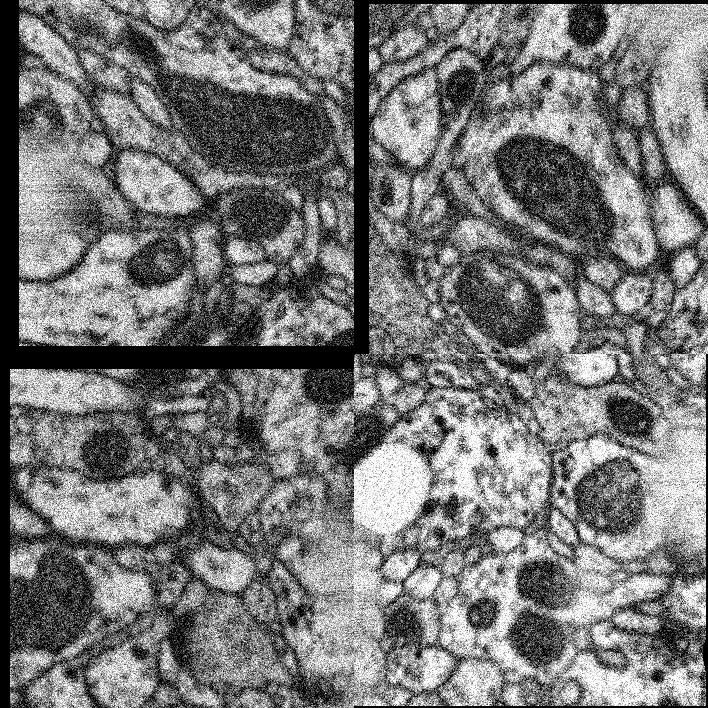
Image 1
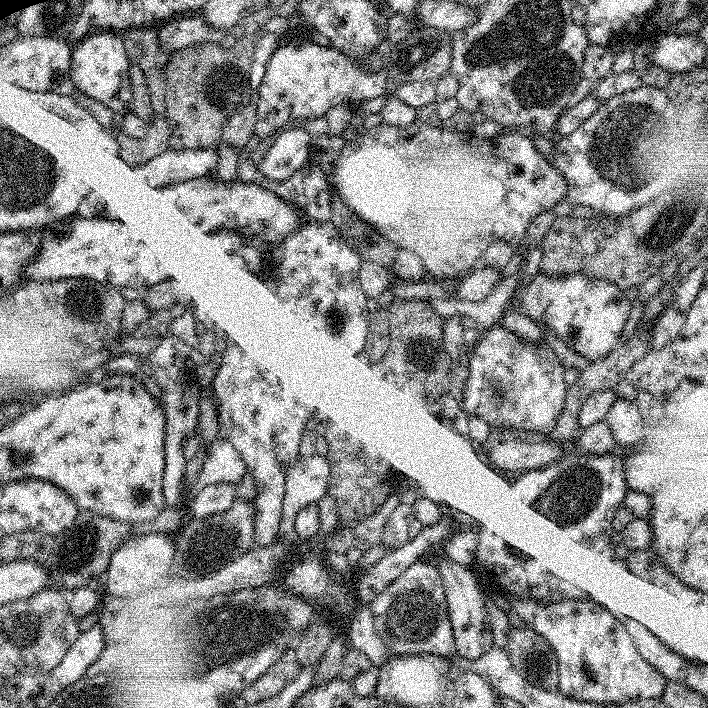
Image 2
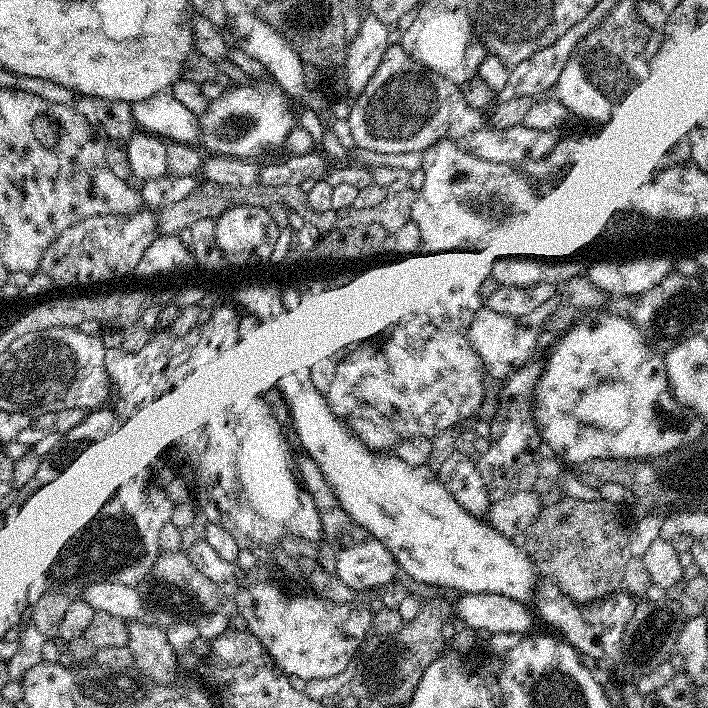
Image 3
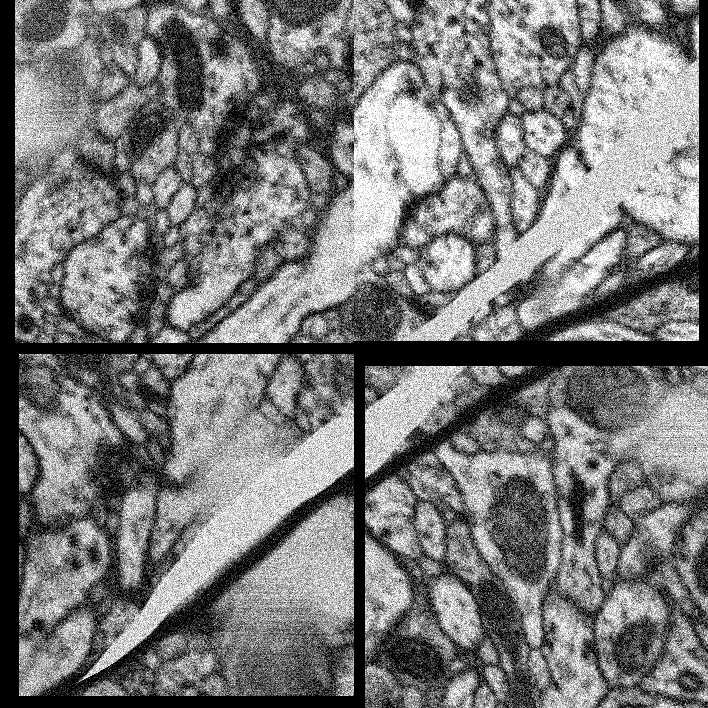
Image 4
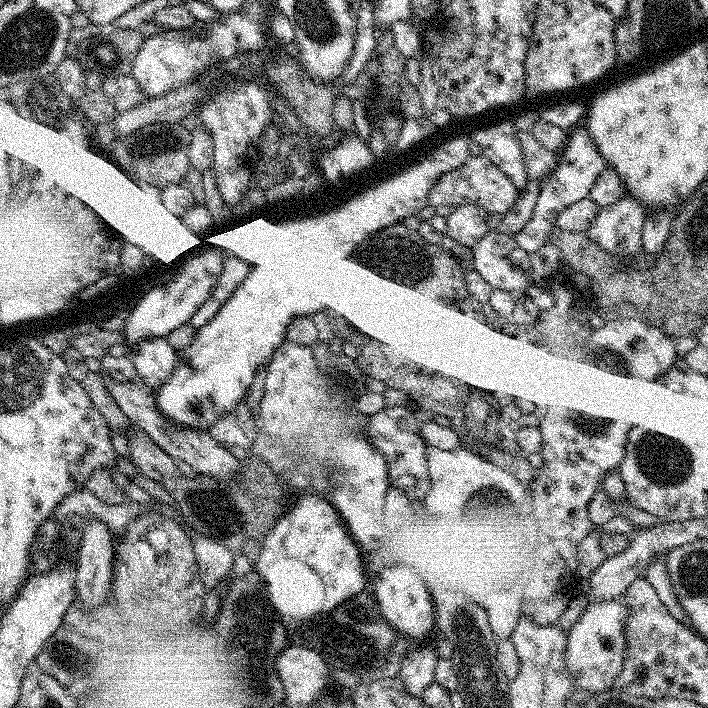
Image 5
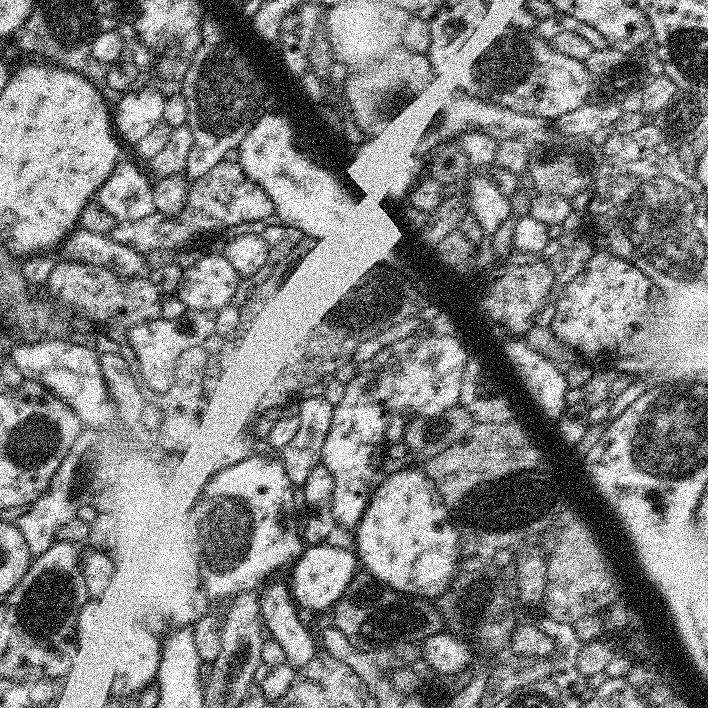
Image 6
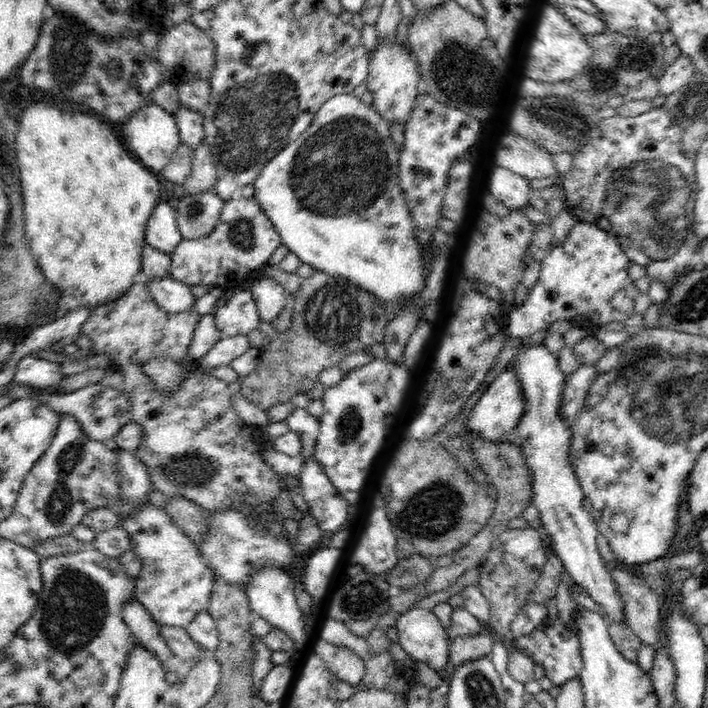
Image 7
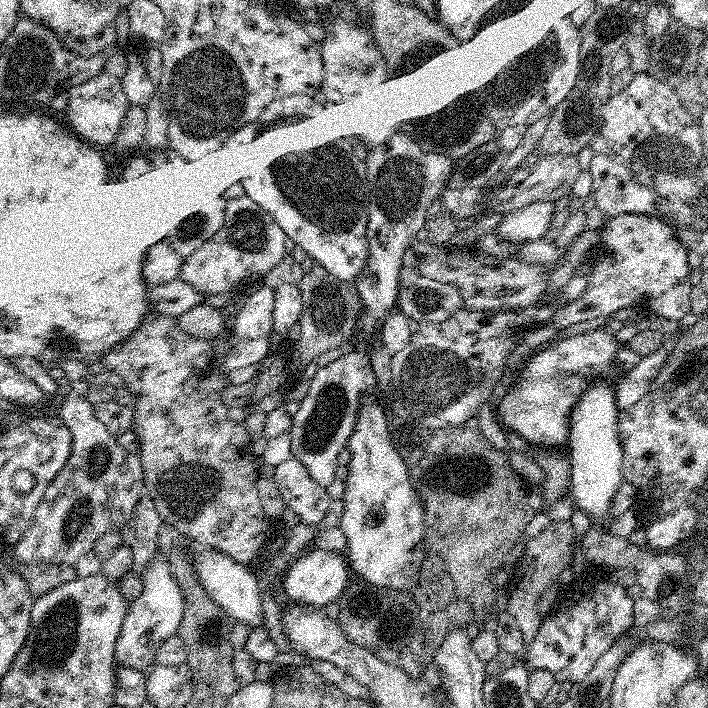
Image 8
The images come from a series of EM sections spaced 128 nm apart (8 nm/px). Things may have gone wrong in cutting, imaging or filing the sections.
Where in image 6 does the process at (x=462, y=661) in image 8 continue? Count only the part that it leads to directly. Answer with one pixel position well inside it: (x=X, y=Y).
(x=446, y=655)

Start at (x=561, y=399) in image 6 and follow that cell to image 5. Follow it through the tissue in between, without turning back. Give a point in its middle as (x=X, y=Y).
(x=169, y=305)

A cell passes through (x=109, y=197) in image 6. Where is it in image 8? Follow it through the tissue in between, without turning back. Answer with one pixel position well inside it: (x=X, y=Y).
(x=161, y=269)

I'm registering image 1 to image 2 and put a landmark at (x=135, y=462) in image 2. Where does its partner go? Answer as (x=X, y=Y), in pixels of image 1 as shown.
(x=159, y=291)

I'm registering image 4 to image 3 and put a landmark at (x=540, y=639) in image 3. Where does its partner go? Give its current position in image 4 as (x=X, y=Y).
(x=121, y=549)

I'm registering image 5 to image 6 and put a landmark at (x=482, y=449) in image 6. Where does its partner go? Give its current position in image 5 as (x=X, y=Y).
(x=248, y=464)

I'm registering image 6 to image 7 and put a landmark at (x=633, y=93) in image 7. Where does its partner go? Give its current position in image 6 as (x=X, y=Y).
(x=625, y=105)

